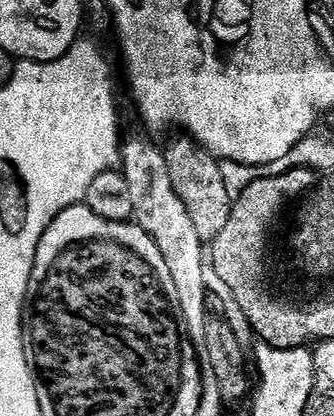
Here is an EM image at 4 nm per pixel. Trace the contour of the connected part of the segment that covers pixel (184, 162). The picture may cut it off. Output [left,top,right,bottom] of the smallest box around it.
[164,137,232,241]

